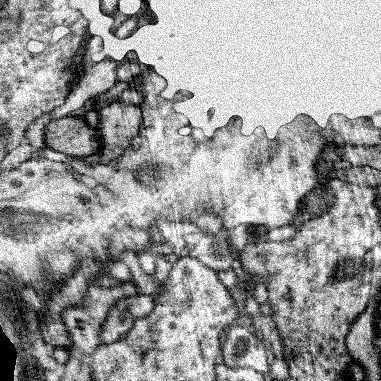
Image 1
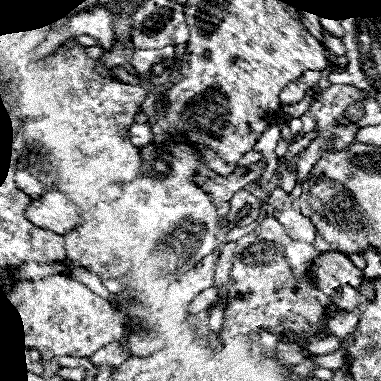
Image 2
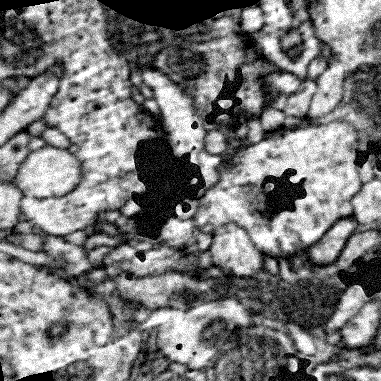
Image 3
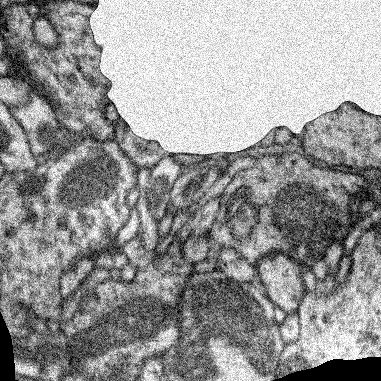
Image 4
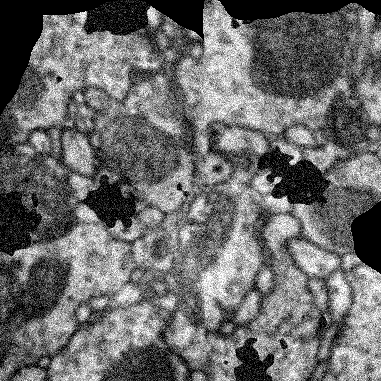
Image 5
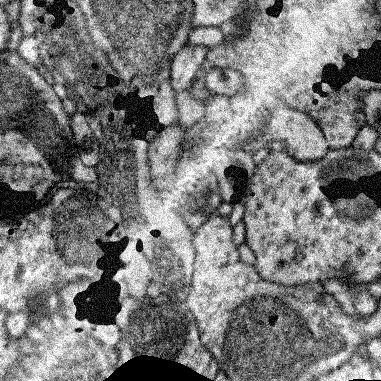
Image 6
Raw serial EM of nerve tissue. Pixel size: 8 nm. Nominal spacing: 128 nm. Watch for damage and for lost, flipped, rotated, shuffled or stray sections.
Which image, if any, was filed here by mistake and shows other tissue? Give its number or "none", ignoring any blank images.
3

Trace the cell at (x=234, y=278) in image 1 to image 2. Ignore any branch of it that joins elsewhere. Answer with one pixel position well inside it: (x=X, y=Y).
(x=222, y=167)

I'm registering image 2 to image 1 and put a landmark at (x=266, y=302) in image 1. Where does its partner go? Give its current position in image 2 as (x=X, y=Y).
(x=133, y=121)

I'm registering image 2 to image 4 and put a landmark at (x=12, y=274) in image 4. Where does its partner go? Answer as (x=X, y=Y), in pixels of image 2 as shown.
(x=305, y=18)

